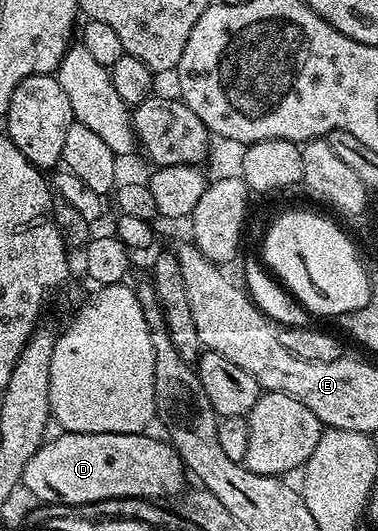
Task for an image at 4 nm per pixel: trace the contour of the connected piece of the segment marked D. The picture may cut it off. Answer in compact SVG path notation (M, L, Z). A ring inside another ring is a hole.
M62 431L61 436L46 439L39 450L35 450L35 454L31 454L31 462L27 462L27 466L21 475L21 484L31 495L34 501L44 502L46 504L90 504L91 502L99 502L106 500L112 496L143 496L146 498L165 498L161 496L180 497L181 493L186 491L185 476L187 477L187 469L181 460L180 454L173 449L173 445L164 439L156 440L150 434L142 434L140 432L128 432L127 434L119 434L118 432L66 432Z

